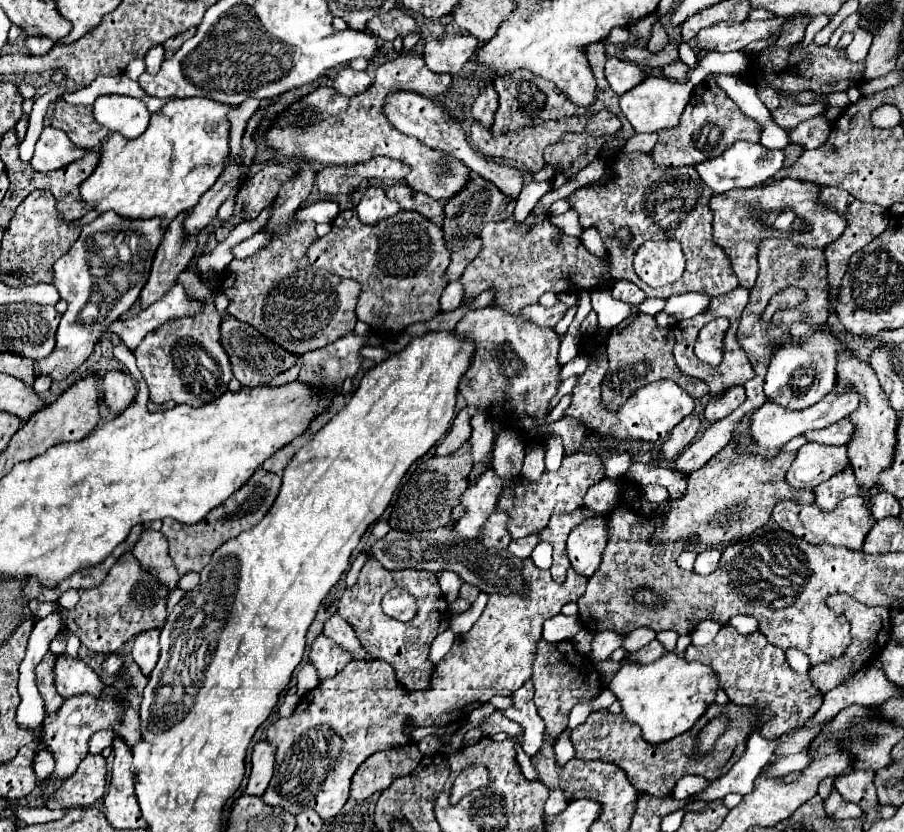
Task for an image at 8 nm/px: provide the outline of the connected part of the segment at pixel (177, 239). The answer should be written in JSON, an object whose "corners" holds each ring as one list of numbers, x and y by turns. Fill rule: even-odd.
{"corners":[[186,212,178,214,170,222,162,240,162,248,158,248,156,252,150,278,140,292,142,308,148,308,156,300,160,300,176,284,178,274,186,270,194,256,196,238,190,238,186,242,182,240,182,216,186,216]]}

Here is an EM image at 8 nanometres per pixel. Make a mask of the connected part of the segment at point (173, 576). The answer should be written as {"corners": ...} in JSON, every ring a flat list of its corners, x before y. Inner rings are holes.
{"corners":[[146,528,138,540,138,544,132,550,134,558,142,564,142,568,148,568,150,574,158,576,162,584,170,588,170,592,178,586,178,572,174,568,174,562,168,554,168,542,162,536,162,532,156,532,152,528]]}

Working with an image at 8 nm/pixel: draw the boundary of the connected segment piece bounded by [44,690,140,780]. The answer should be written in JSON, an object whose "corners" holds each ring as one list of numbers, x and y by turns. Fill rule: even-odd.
{"corners":[[106,690,100,696,94,694,76,694,64,700,62,708,54,714,46,716,46,744,50,744,50,752,54,752,56,768,54,768,54,780,68,778,76,772,78,764,88,754,88,740,98,730,114,730,118,736,122,736,130,746,138,744,140,740,140,716,130,704,122,698,116,698,108,694]]}

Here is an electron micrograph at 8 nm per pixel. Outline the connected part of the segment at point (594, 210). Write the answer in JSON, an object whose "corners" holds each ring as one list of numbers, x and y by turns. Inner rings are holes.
{"corners":[[630,152,618,154,606,166,606,174,570,194,566,200,570,208,580,216,580,228,596,228,600,238,610,254,610,276,612,280,628,280,634,282,648,298,670,298,674,294,686,294,690,290,702,290,710,296,720,296,738,286,738,278,730,266,730,258,724,250,714,244,712,240,712,210,710,198,712,190,700,180,694,166,680,166,680,168,666,168,654,162,650,154,644,152],[618,228,630,230,630,244,622,246,616,238],[676,238,682,244,686,254,686,270,680,280,662,288,650,288,634,276,632,256,634,248,646,240,666,240],[704,282,704,286,702,286]]}

